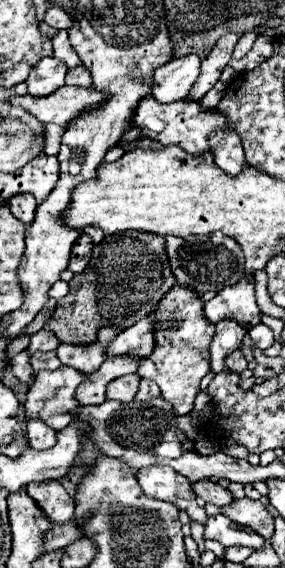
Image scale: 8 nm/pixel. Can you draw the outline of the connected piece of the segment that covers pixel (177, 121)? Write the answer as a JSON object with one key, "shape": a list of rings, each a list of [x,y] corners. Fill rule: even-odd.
{"shape":[[[144,96],[144,100],[140,100],[140,104],[136,106],[136,116],[132,116],[132,124],[128,128],[140,128],[146,138],[156,140],[164,146],[170,146],[170,144],[180,146],[182,150],[186,150],[190,154],[208,152],[210,134],[214,134],[218,130],[230,130],[228,120],[218,110],[204,112],[204,110],[200,110],[198,102],[186,102],[186,100],[160,104],[154,96]]]}

